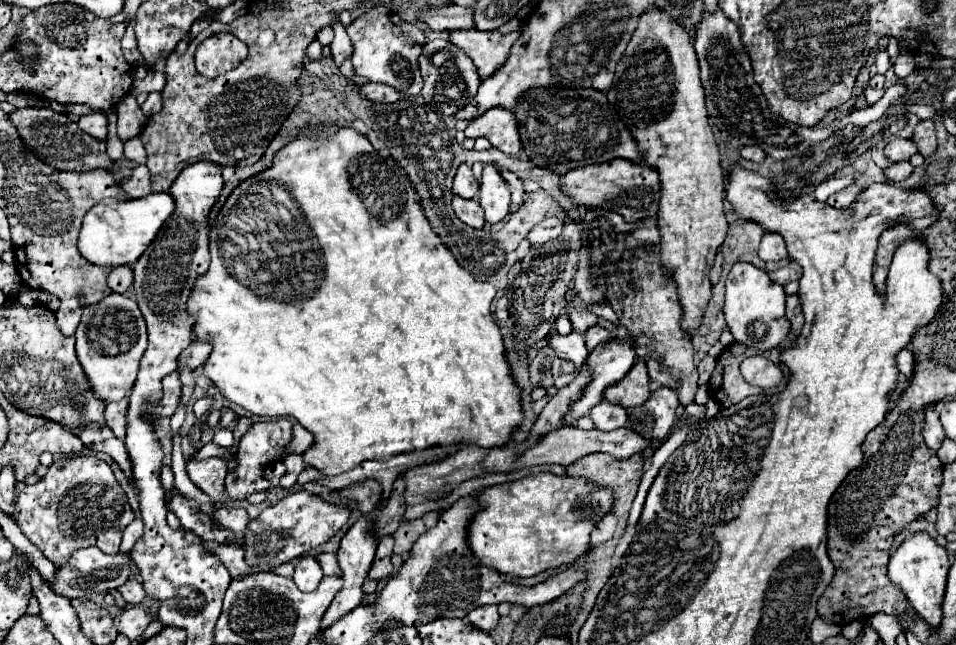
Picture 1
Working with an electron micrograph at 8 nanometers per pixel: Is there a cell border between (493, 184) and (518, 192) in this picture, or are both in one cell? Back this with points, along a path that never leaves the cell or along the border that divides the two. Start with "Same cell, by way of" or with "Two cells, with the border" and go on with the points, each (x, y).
Two cells, with the border (500, 169), (503, 179), (506, 180), (507, 187), (509, 187), (511, 192), (511, 203)

